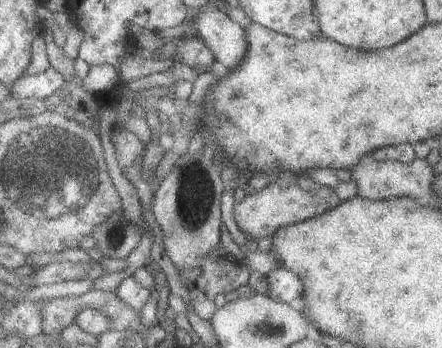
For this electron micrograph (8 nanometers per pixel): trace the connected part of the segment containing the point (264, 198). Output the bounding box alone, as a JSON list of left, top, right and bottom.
[233,174,341,238]

